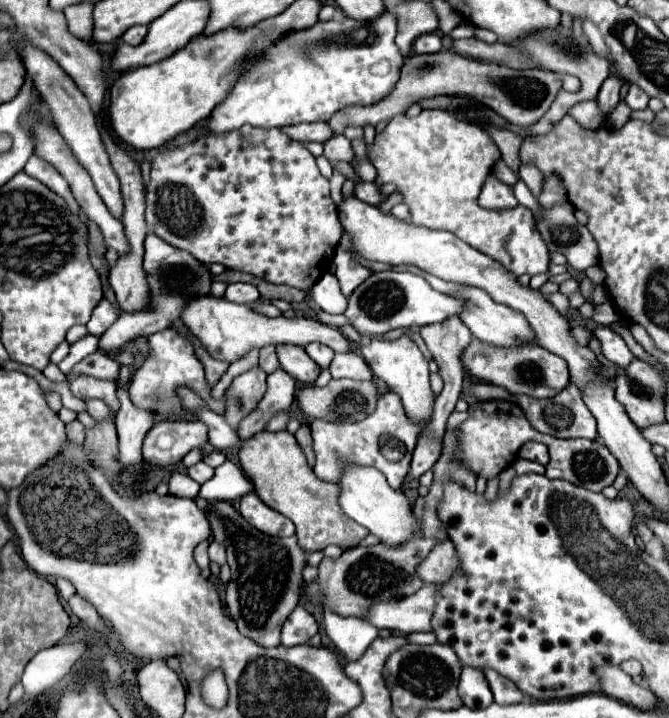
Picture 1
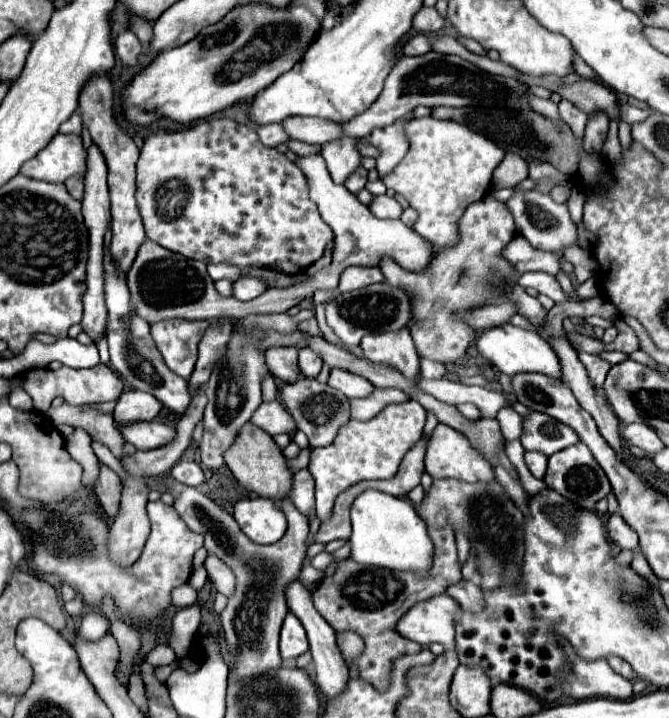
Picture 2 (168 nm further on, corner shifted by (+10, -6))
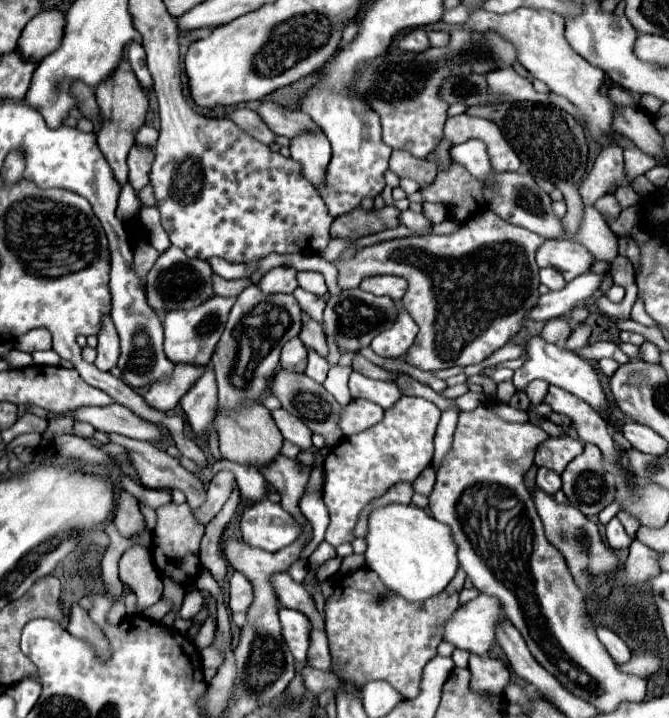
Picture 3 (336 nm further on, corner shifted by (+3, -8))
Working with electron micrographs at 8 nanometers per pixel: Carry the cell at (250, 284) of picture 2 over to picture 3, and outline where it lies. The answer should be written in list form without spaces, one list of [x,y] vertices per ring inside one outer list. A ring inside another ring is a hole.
[[[289,266],[273,268],[271,272],[267,272],[263,276],[259,286],[267,294],[279,294],[279,292],[281,294],[291,294],[297,288],[297,270],[289,268]]]

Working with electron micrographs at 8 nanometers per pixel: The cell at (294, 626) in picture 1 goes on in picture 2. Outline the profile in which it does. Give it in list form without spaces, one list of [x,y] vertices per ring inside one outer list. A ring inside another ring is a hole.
[[[288,612],[284,624],[282,624],[282,632],[280,632],[280,654],[284,662],[292,662],[294,658],[298,658],[300,654],[304,654],[308,650],[308,640],[306,640],[306,632],[304,626],[300,624],[300,620]]]

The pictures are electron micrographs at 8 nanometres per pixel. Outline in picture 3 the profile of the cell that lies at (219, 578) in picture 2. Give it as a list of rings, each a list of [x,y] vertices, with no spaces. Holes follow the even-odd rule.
[[[235,572],[229,580],[229,600],[227,606],[231,612],[247,612],[253,602],[253,586],[251,582],[241,574]]]

